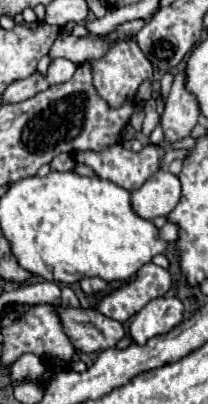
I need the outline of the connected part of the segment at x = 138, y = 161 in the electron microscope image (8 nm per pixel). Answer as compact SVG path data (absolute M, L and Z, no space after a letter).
M115 144L103 152L81 152L79 162L91 166L99 178L133 192L159 170L159 158L163 154L165 150L157 146L147 146L141 152L131 152L121 144Z

